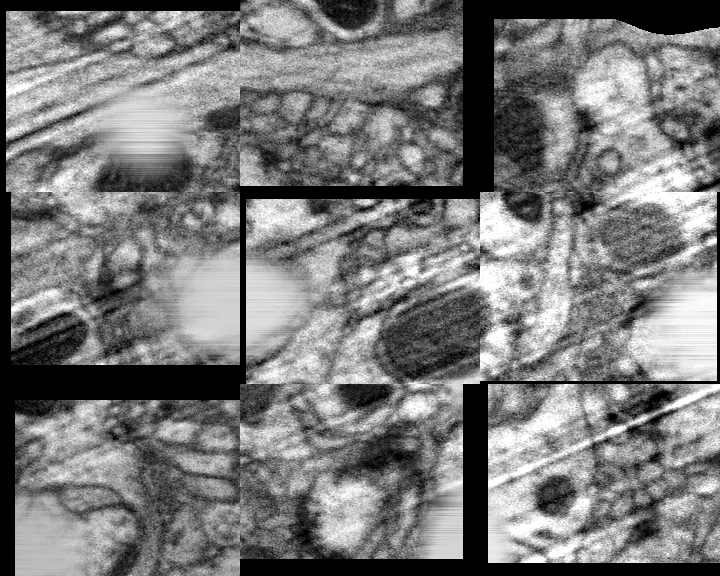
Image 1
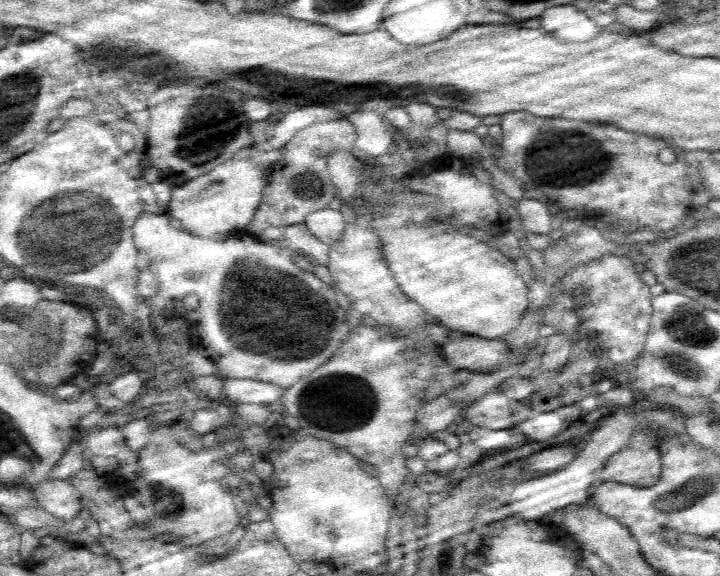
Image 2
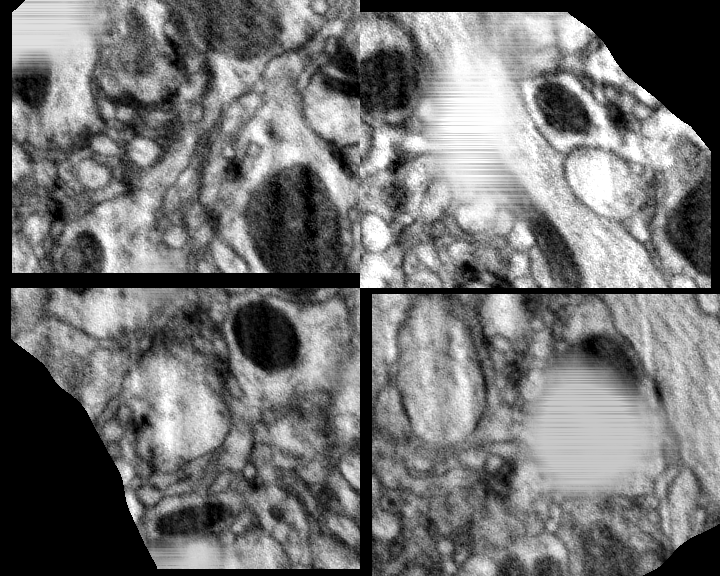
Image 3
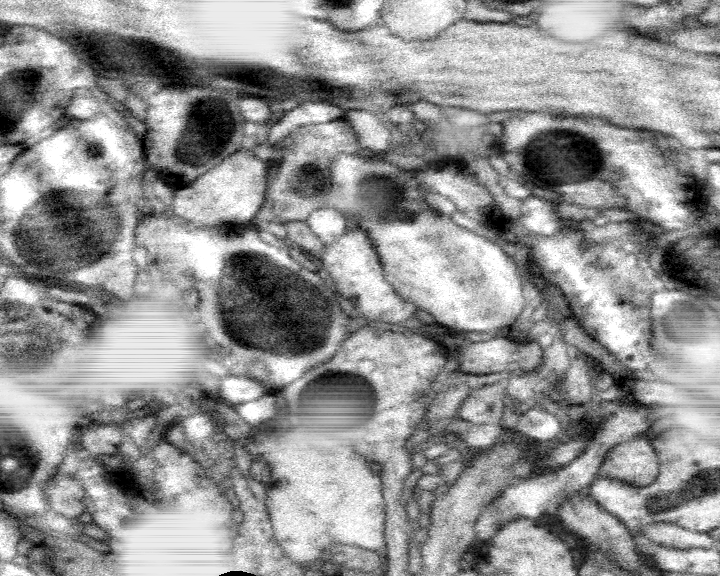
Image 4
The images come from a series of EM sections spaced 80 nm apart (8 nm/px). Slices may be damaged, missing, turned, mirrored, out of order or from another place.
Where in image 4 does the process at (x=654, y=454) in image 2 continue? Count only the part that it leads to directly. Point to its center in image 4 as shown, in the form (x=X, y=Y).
(x=634, y=461)

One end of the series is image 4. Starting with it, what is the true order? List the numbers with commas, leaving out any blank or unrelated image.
4, 2, 3, 1

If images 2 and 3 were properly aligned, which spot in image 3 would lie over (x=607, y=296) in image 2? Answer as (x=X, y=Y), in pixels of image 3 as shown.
(x=520, y=491)

